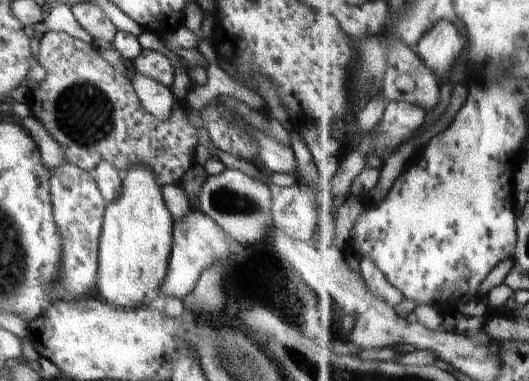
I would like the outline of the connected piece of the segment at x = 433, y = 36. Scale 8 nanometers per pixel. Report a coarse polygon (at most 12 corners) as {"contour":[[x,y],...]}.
{"contour":[[441,19],[416,50],[429,69],[447,77],[466,39]]}

